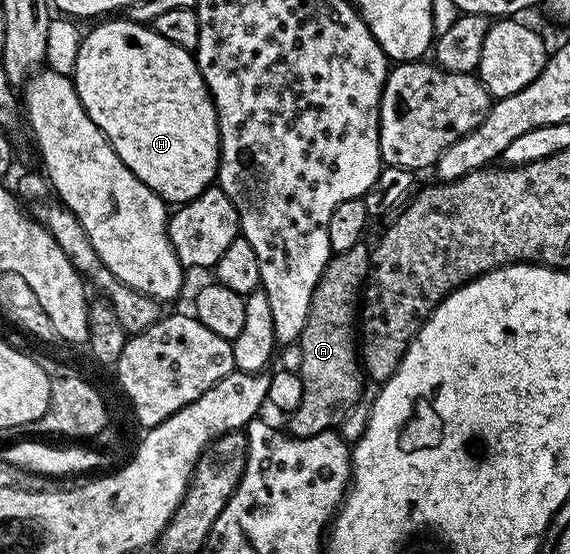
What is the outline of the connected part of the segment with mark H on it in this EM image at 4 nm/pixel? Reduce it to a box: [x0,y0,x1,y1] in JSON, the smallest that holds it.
[71,16,221,204]

